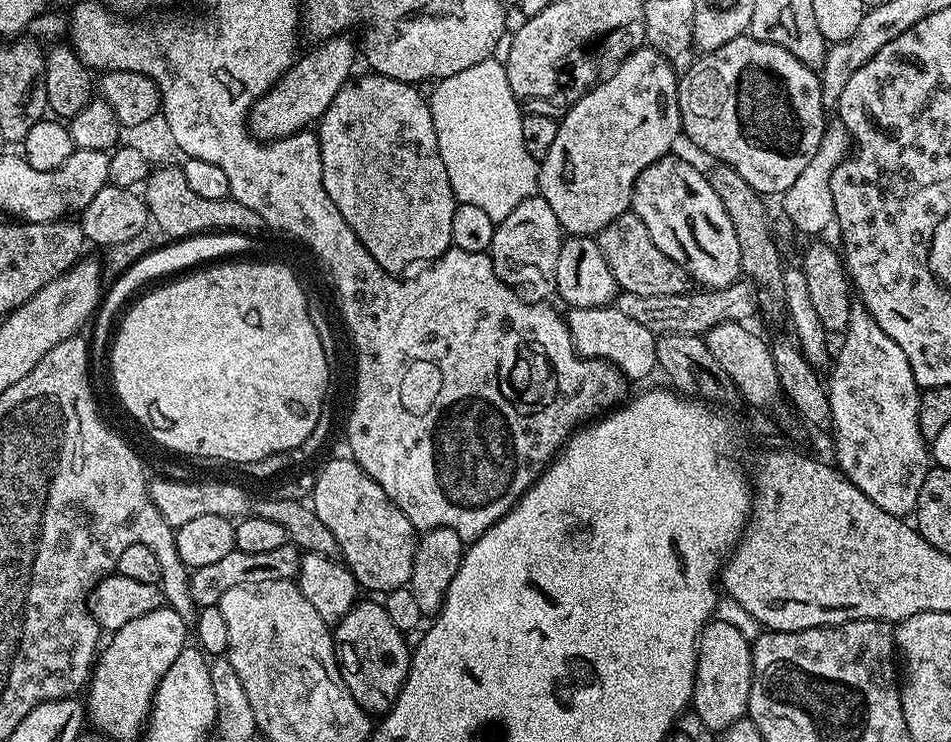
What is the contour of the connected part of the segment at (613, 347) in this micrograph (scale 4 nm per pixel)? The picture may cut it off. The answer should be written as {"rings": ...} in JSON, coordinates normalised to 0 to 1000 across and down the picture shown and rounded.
{"rings":[[[647,412],[600,415],[596,419],[595,430],[606,474],[614,484],[644,489],[659,511],[666,513],[673,512],[691,497],[691,451]]]}

